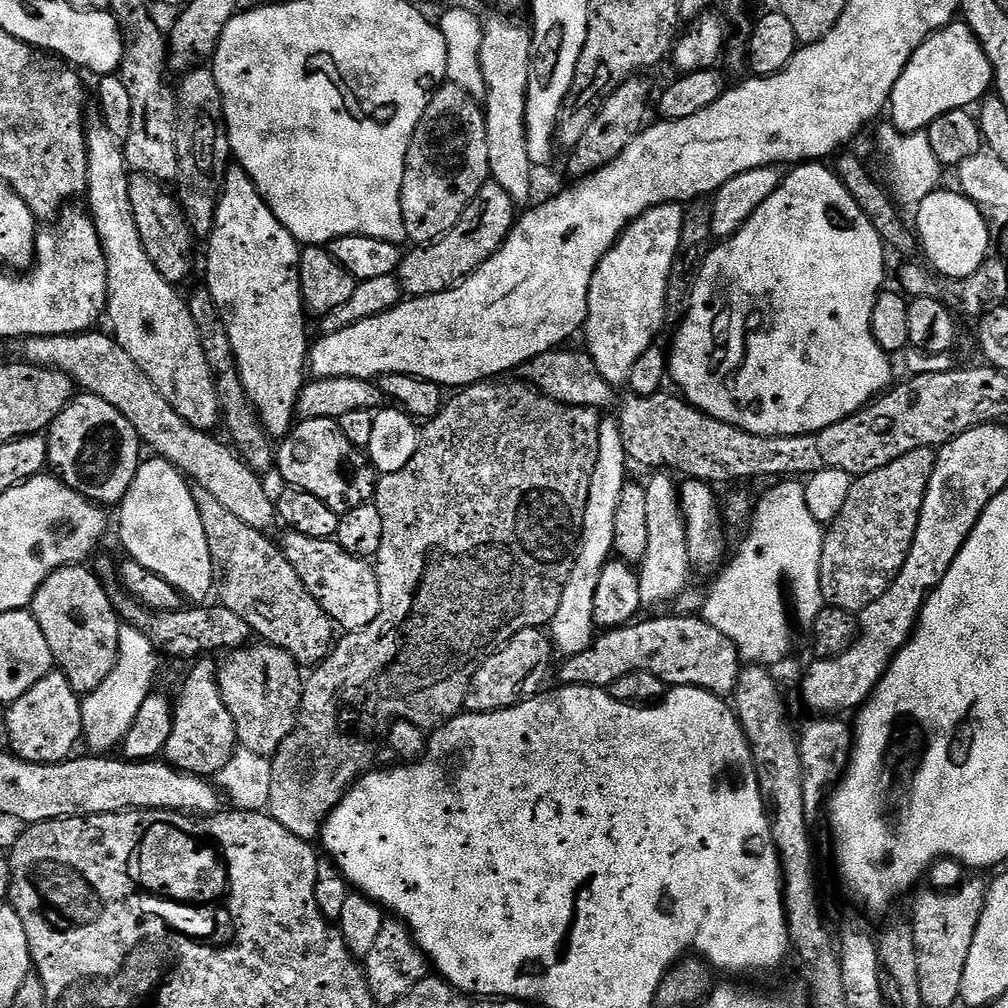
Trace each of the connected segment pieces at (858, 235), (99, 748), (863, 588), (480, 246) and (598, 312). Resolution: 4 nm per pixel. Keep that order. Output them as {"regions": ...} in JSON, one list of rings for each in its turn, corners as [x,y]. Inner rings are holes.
{"regions":[[[[805,162],[795,165],[789,171],[792,173],[789,176],[787,173],[781,179],[778,190],[774,190],[774,194],[770,194],[770,198],[766,198],[766,202],[762,202],[758,210],[754,210],[754,214],[741,226],[740,231],[713,247],[708,257],[704,259],[700,275],[696,277],[690,310],[675,329],[676,341],[673,342],[672,352],[670,348],[668,356],[671,383],[673,380],[681,388],[679,391],[683,399],[699,412],[718,418],[730,426],[738,426],[750,434],[797,436],[807,432],[817,432],[826,426],[834,426],[839,420],[853,416],[861,408],[871,404],[893,383],[892,364],[888,361],[891,360],[889,353],[883,352],[878,342],[874,342],[870,330],[870,318],[876,295],[885,287],[886,245],[881,240],[878,230],[874,230],[870,218],[862,214],[858,202],[854,202],[850,190],[846,190],[840,177],[829,165],[828,168],[826,165],[827,163],[824,162]]],[[[121,623],[118,630],[118,662],[114,666],[114,670],[110,670],[110,674],[106,678],[106,682],[102,682],[102,686],[98,686],[98,690],[87,693],[81,699],[80,709],[82,710],[82,726],[84,727],[83,743],[89,744],[91,751],[96,754],[111,753],[111,748],[123,745],[126,734],[130,730],[130,726],[134,726],[138,710],[142,710],[142,702],[146,702],[146,698],[151,696],[154,691],[152,683],[156,680],[156,671],[160,668],[161,657],[158,655],[158,649],[154,642],[135,629],[134,626]]],[[[919,448],[894,458],[890,466],[874,470],[874,474],[853,479],[846,506],[842,506],[838,518],[827,525],[824,533],[820,581],[827,607],[859,614],[870,602],[886,594],[892,579],[902,570],[906,554],[910,554],[935,465],[936,452]]],[[[494,182],[484,184],[447,236],[432,244],[413,247],[413,252],[403,253],[398,273],[401,289],[409,297],[433,296],[463,284],[465,278],[474,274],[494,253],[500,251],[517,219],[518,206],[510,194],[506,194],[506,190]]],[[[663,204],[651,208],[628,226],[594,270],[588,295],[588,319],[584,322],[582,336],[588,339],[586,351],[592,355],[594,366],[598,366],[598,374],[602,374],[608,384],[627,385],[634,362],[638,362],[646,350],[653,348],[660,327],[665,327],[666,286],[670,278],[670,266],[674,266],[674,254],[678,254],[683,225],[684,208],[681,205]]]]}

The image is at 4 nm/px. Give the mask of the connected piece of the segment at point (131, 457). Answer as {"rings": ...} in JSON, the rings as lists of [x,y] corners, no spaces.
{"rings":[[[80,394],[67,404],[47,429],[48,463],[66,486],[101,506],[119,505],[142,463],[140,435],[102,398]]]}

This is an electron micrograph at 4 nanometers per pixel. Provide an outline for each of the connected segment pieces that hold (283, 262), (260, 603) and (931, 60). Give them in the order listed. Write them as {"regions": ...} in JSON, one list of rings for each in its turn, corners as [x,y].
{"regions":[[[[239,166],[229,167],[228,173],[224,176],[224,186],[220,189],[220,199],[216,205],[216,217],[212,227],[212,235],[207,237],[206,244],[208,244],[208,281],[206,281],[206,287],[208,293],[214,298],[216,308],[220,311],[220,318],[230,334],[230,346],[234,346],[236,365],[240,371],[242,386],[246,386],[246,394],[250,398],[250,402],[254,402],[256,413],[260,415],[260,422],[264,429],[268,431],[268,435],[273,438],[283,438],[292,431],[294,421],[297,419],[296,403],[306,383],[306,365],[310,360],[310,339],[308,340],[308,328],[304,325],[306,309],[304,299],[300,293],[301,245],[292,237],[290,230],[286,230],[286,226],[282,226],[282,222],[278,222],[278,218],[262,198],[262,194],[254,186],[250,174],[246,174],[246,170]]],[[[204,494],[199,497],[202,530],[206,530],[206,546],[210,546],[210,562],[212,563],[212,578],[214,592],[219,603],[238,614],[247,623],[253,633],[261,641],[274,645],[275,648],[286,650],[304,666],[315,666],[328,659],[334,647],[334,625],[322,610],[319,599],[310,594],[304,584],[304,577],[291,564],[289,557],[282,551],[281,545],[276,544],[263,532],[246,526],[226,506],[221,506],[218,498]]],[[[963,22],[947,24],[918,46],[906,70],[894,82],[890,122],[900,132],[923,132],[942,114],[979,105],[993,84],[992,63],[977,36]]]]}

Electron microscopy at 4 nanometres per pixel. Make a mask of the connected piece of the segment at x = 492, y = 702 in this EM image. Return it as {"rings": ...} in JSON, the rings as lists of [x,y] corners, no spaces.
{"rings":[[[527,628],[514,634],[507,646],[499,648],[474,674],[464,699],[465,709],[469,712],[497,712],[503,708],[513,708],[523,700],[537,695],[545,687],[544,679],[548,676],[552,656],[554,645],[547,631]]]}

